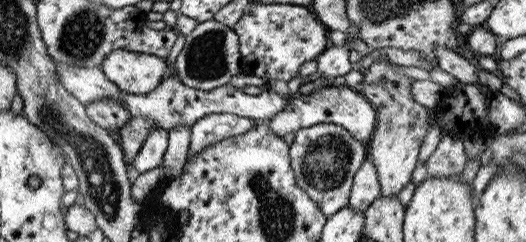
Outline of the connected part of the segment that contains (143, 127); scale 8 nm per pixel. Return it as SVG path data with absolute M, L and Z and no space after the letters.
M132 117L124 128L120 129L120 146L122 147L124 160L127 162L130 174L135 176L135 172L131 166L134 157L142 148L143 142L148 139L150 131L156 129L157 124L148 117Z

